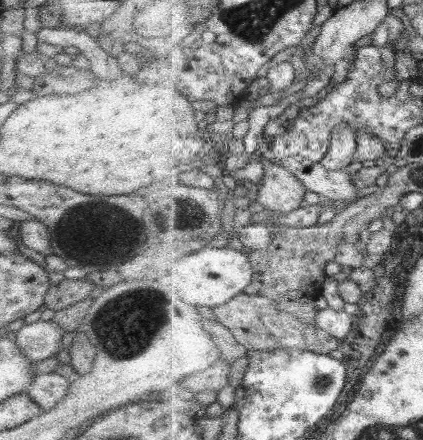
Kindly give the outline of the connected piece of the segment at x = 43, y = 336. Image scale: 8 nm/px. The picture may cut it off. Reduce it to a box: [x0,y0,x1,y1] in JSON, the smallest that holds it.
[16,320,64,363]

